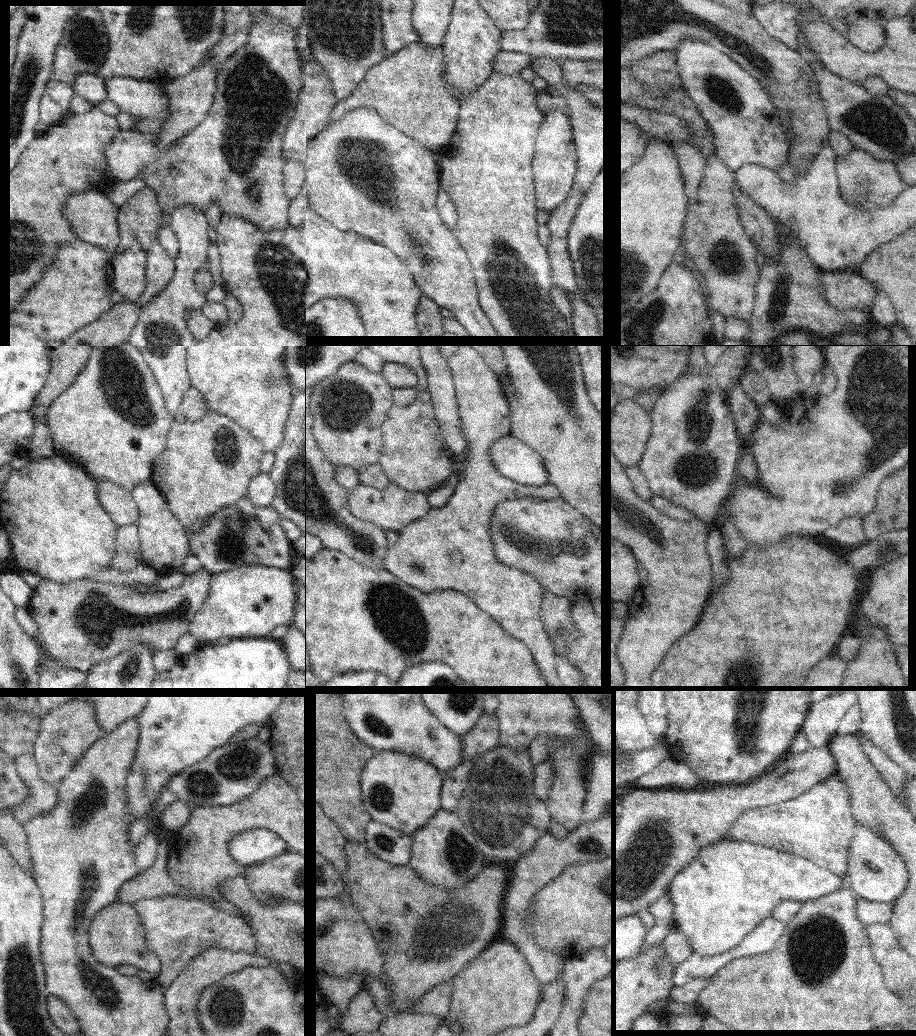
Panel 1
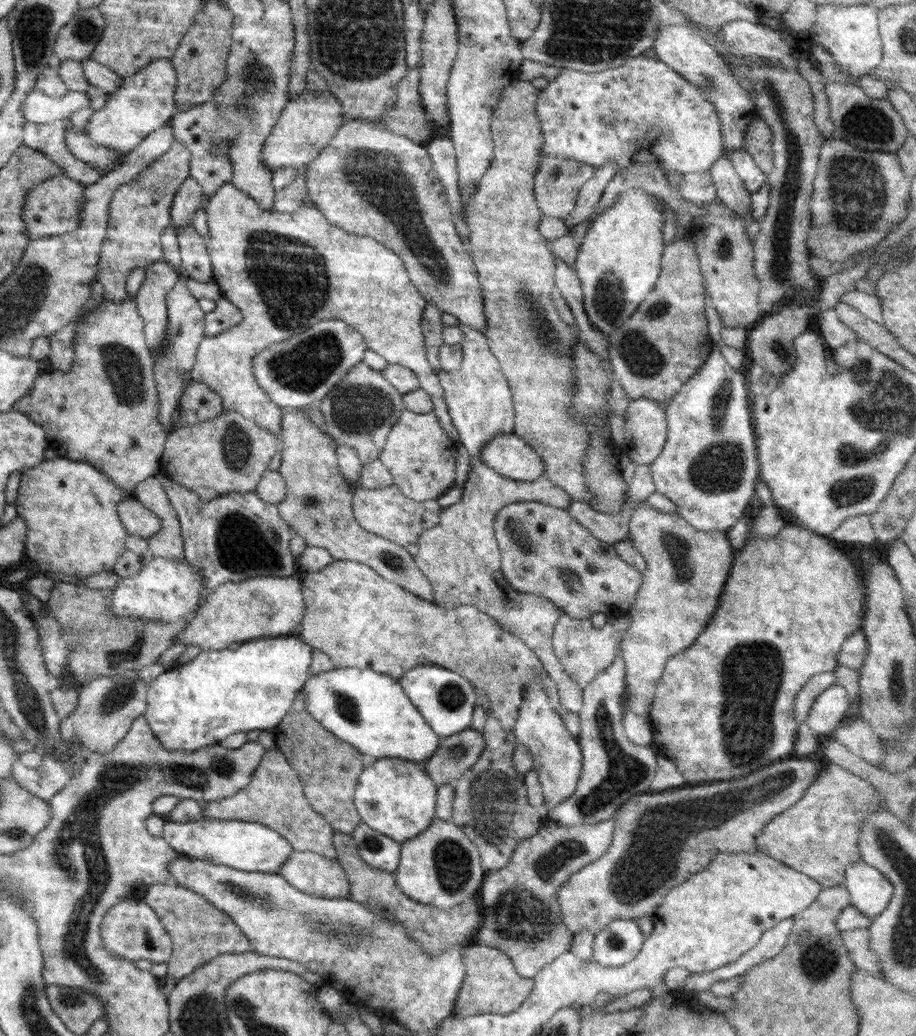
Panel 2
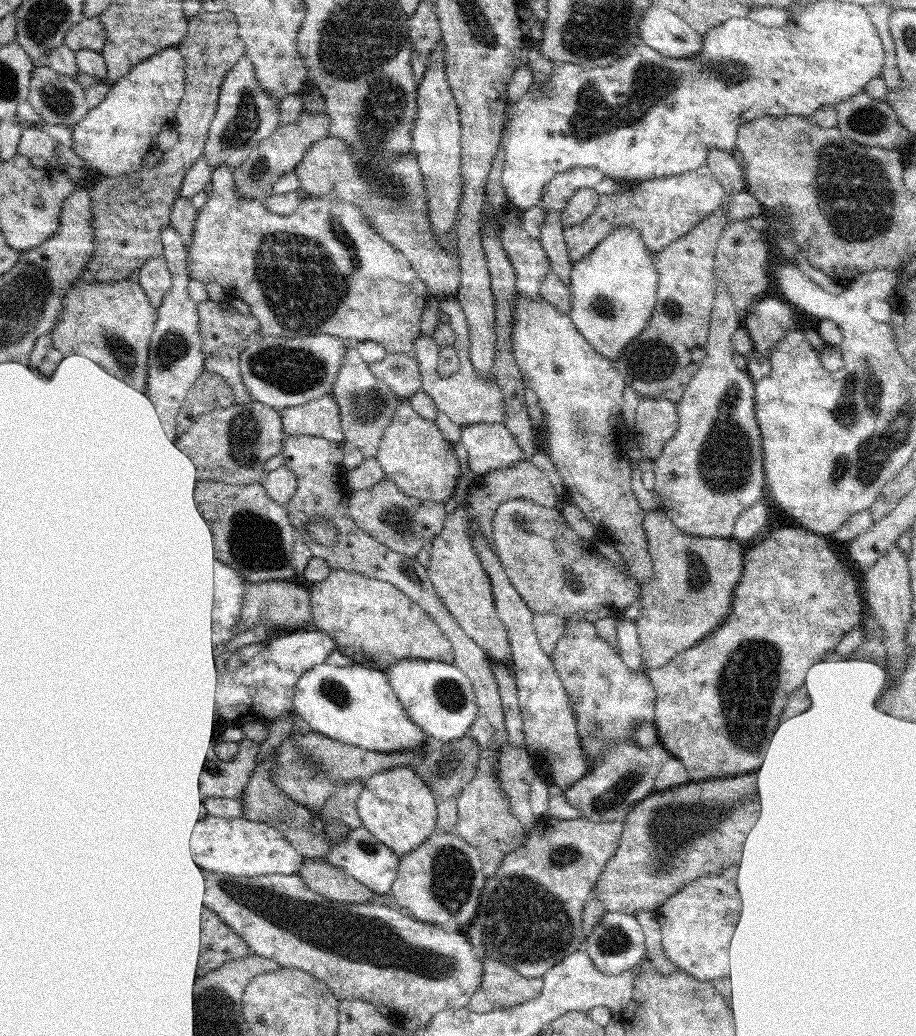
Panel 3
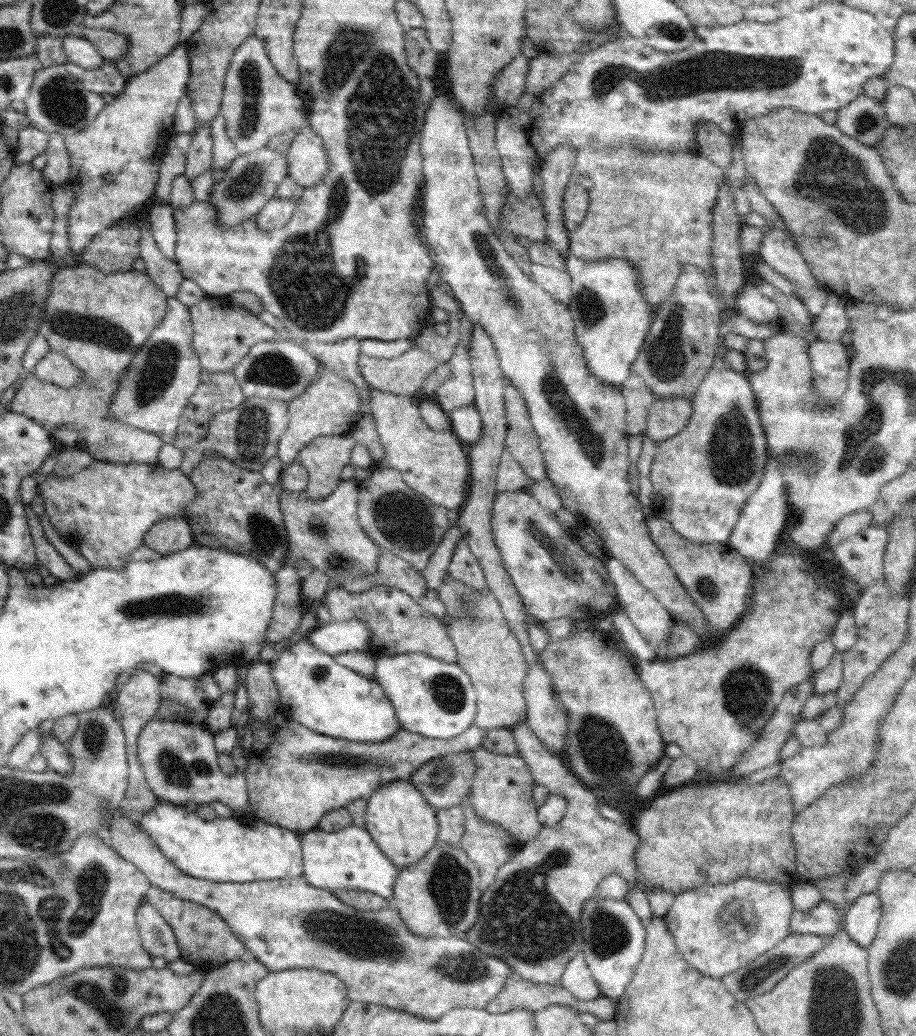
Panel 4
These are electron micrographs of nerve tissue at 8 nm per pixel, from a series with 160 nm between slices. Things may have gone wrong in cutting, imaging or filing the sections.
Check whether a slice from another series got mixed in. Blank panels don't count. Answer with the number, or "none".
none

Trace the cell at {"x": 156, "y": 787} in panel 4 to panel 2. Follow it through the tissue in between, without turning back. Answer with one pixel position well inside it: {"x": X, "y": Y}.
{"x": 96, "y": 852}

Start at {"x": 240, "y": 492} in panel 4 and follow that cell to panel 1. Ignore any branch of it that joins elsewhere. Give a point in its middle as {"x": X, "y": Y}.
{"x": 242, "y": 534}

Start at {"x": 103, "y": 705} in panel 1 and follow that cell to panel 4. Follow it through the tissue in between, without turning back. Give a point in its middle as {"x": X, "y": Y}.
{"x": 13, "y": 813}

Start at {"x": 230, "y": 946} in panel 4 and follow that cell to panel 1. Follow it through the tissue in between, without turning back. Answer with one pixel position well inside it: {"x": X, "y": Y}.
{"x": 177, "y": 928}

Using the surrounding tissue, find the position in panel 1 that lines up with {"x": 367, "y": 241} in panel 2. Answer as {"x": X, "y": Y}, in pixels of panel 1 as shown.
{"x": 359, "y": 231}

